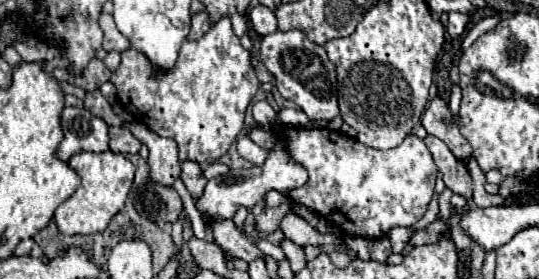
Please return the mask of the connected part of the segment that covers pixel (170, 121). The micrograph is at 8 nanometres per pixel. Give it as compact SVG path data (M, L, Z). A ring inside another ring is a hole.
M229 16L217 20L201 40L185 40L179 58L171 70L159 70L149 62L143 52L135 48L121 52L121 66L113 72L111 84L117 88L119 104L125 112L131 114L135 122L145 124L159 136L173 138L179 146L179 160L191 160L197 164L211 164L217 162L223 154L227 154L237 134L243 130L245 110L255 92L259 90L259 80L255 78L251 66L251 54L241 46L239 36L235 36Z

